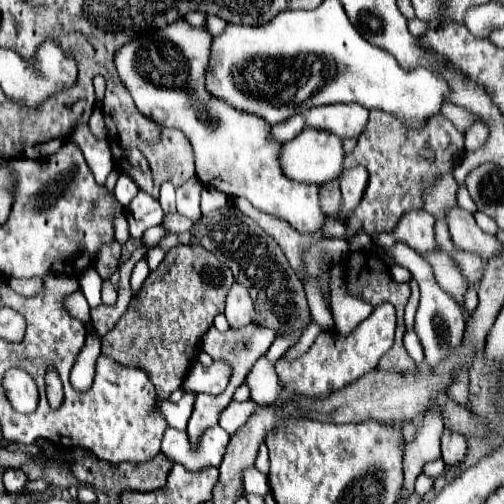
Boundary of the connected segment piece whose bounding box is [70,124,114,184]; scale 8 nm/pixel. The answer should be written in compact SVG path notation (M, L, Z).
M80 126L80 130L76 128L72 134L70 134L70 140L76 142L90 166L90 170L94 172L96 176L96 182L98 184L104 184L106 182L106 176L112 172L114 164L112 164L112 154L110 154L110 146L108 142L98 142L92 132L88 130L88 126Z

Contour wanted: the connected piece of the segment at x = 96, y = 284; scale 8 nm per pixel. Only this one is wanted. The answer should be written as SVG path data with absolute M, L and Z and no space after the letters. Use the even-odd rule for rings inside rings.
M90 266L82 276L79 276L80 289L84 292L88 304L96 308L100 304L100 290L102 290L102 278L100 274Z

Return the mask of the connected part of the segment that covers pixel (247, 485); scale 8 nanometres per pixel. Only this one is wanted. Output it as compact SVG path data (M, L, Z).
M250 466L244 470L244 492L246 494L256 494L256 496L264 496L270 488L268 488L268 478L262 476L256 466Z

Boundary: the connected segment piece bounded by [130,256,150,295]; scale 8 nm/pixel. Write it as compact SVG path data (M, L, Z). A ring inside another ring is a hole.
M144 256L144 258L136 264L131 274L130 284L133 295L136 295L139 292L149 273L150 270L146 262L146 256Z

